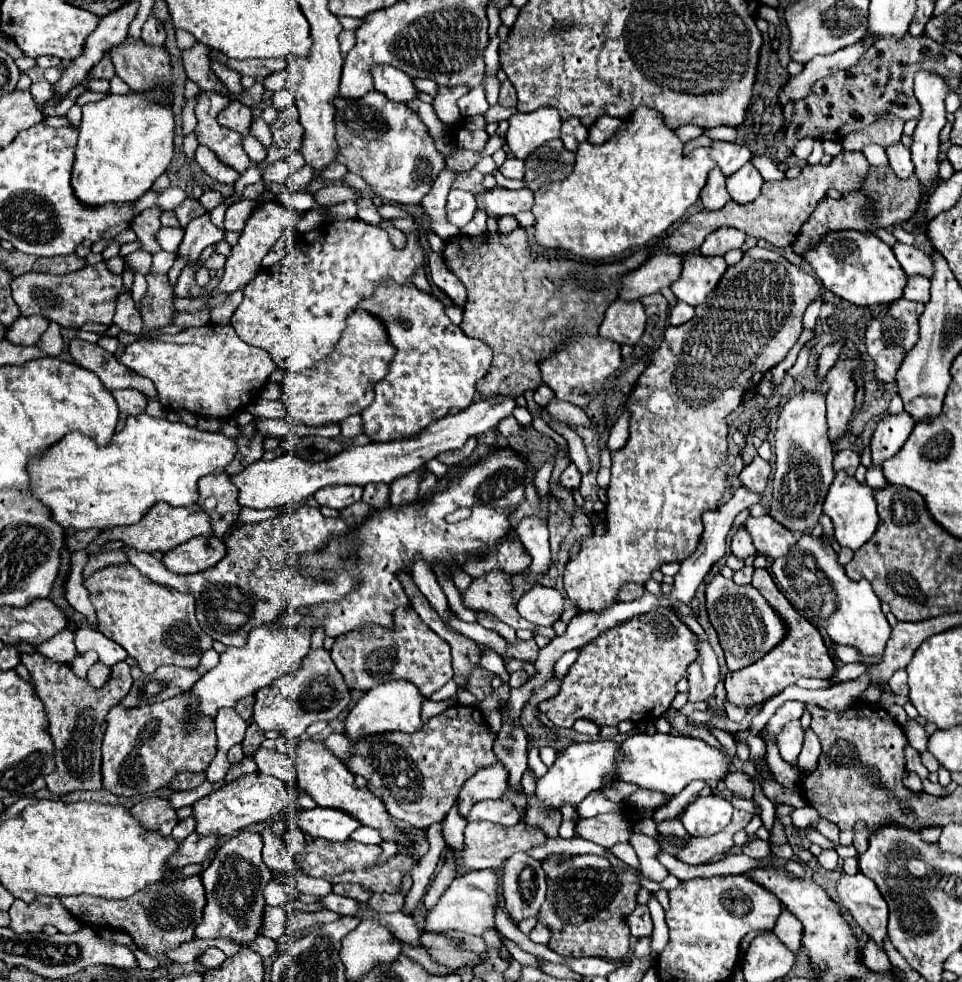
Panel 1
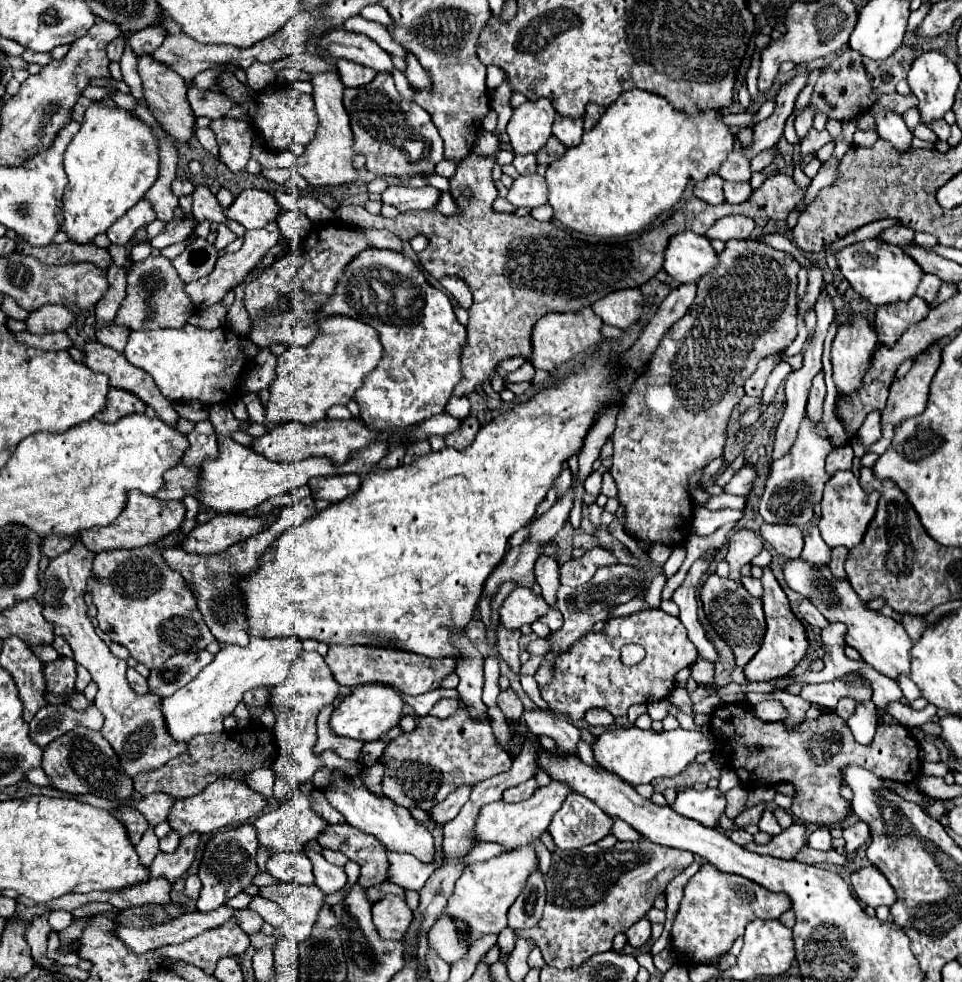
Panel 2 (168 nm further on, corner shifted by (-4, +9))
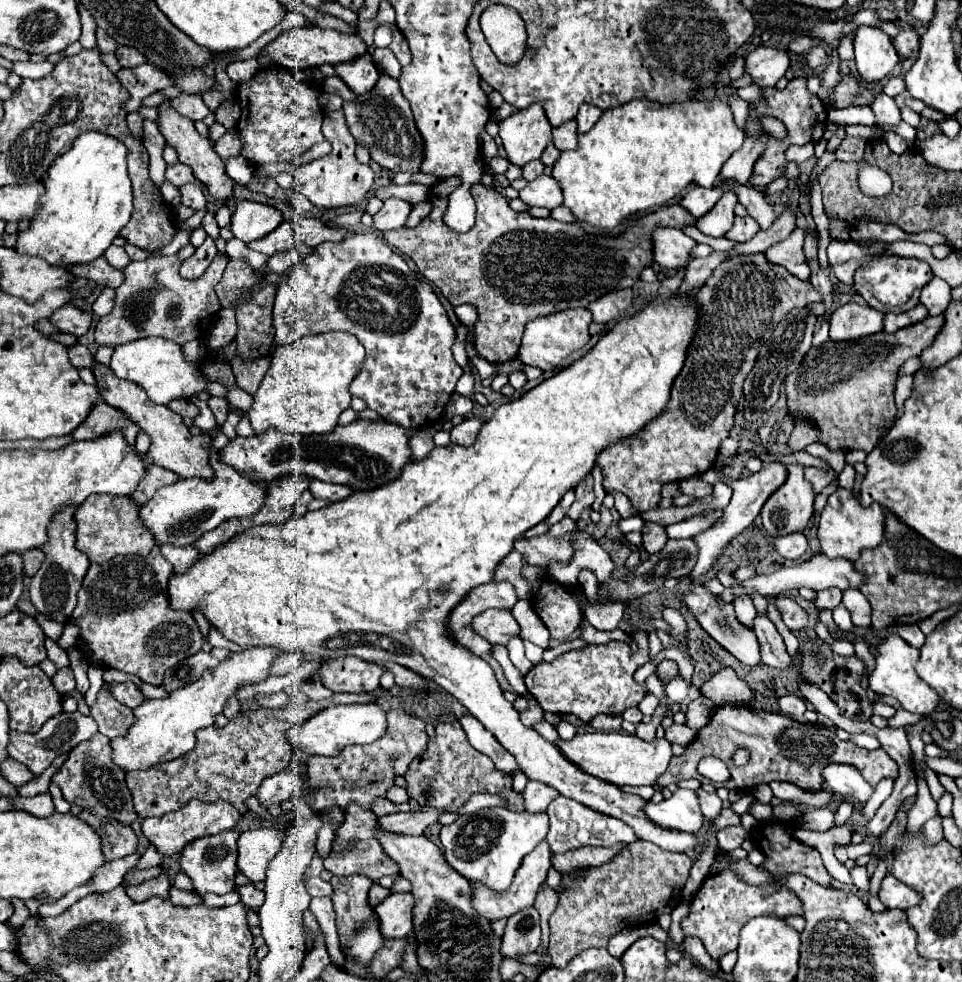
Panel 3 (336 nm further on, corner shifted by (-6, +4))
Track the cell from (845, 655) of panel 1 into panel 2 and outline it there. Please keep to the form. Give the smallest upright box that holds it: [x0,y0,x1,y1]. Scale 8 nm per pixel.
[799,599,827,629]

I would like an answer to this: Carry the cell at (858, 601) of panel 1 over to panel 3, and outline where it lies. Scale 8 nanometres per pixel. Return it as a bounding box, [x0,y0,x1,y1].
[869,634,939,714]

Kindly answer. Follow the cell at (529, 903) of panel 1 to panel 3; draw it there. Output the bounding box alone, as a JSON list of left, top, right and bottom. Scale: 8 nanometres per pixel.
[501,906,541,958]

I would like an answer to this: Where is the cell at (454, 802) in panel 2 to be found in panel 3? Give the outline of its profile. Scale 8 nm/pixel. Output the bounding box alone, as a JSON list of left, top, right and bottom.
[379,808,443,836]

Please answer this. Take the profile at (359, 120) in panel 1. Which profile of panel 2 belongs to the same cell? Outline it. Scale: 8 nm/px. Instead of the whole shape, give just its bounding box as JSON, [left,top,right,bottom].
[343,73,443,179]

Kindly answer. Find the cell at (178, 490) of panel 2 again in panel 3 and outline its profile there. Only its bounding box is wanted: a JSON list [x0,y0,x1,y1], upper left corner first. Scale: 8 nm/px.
[131,466,179,504]

